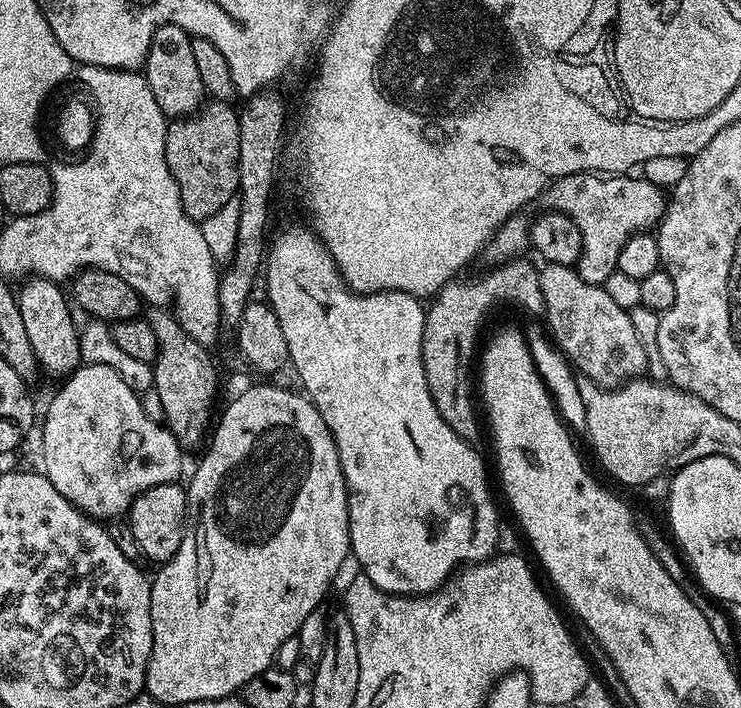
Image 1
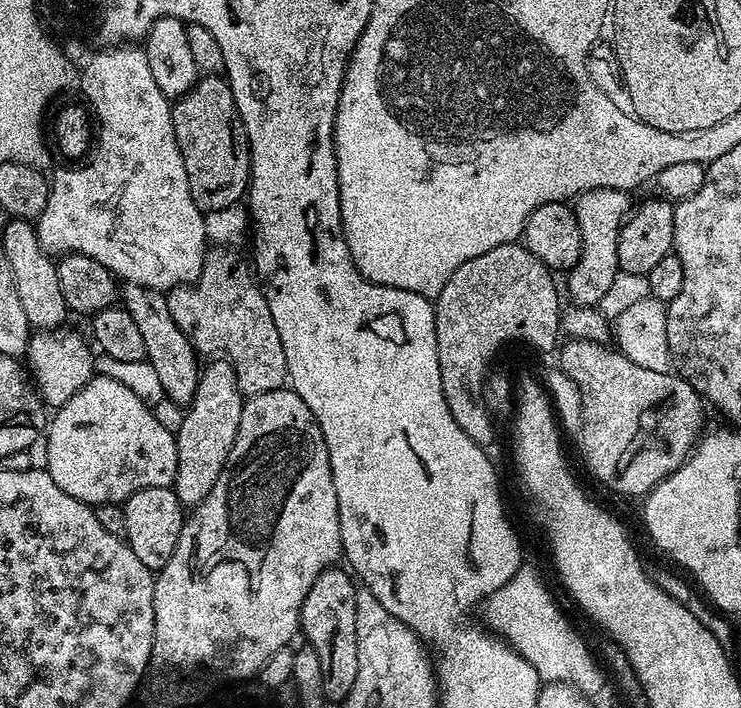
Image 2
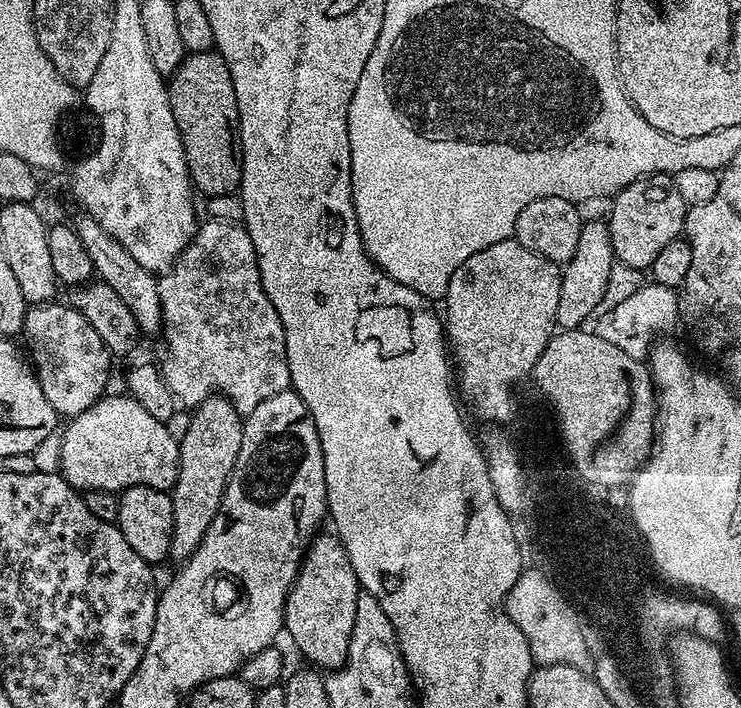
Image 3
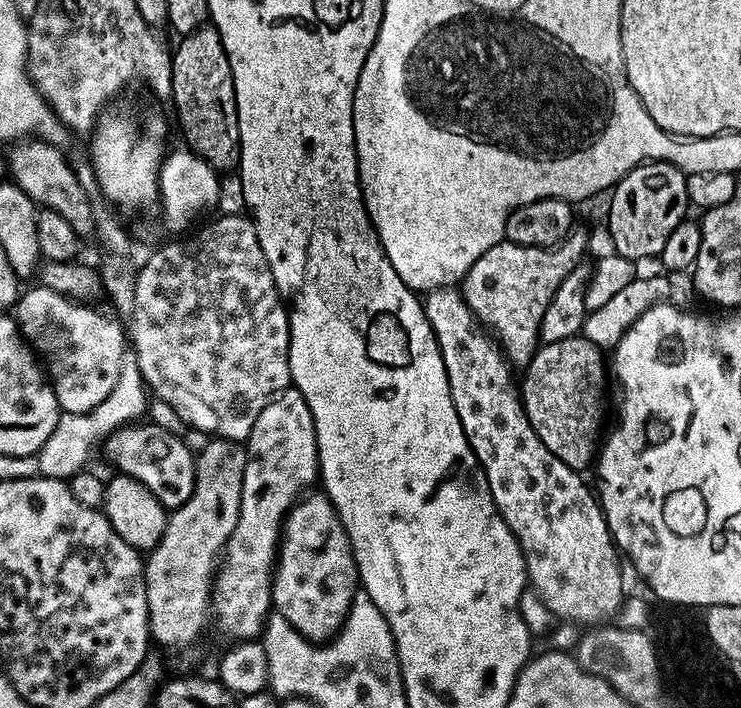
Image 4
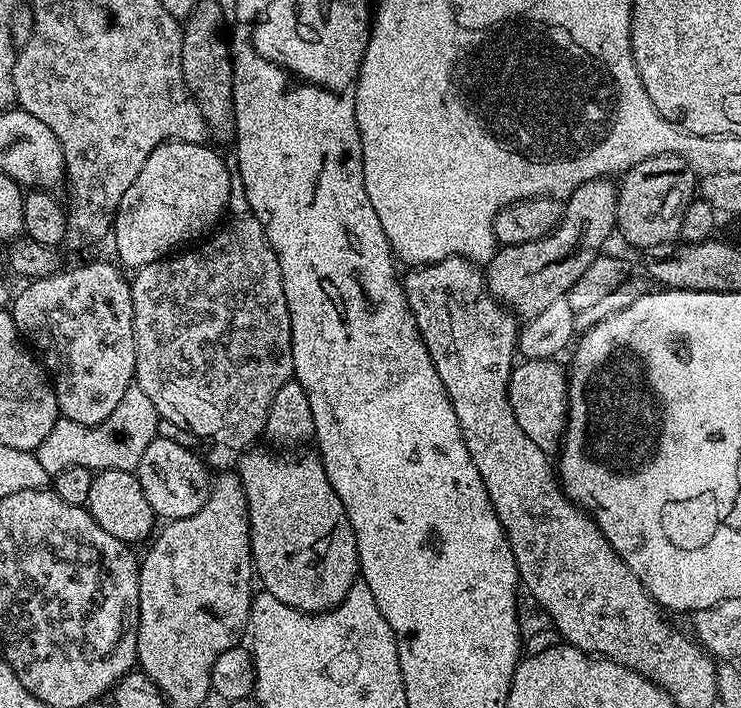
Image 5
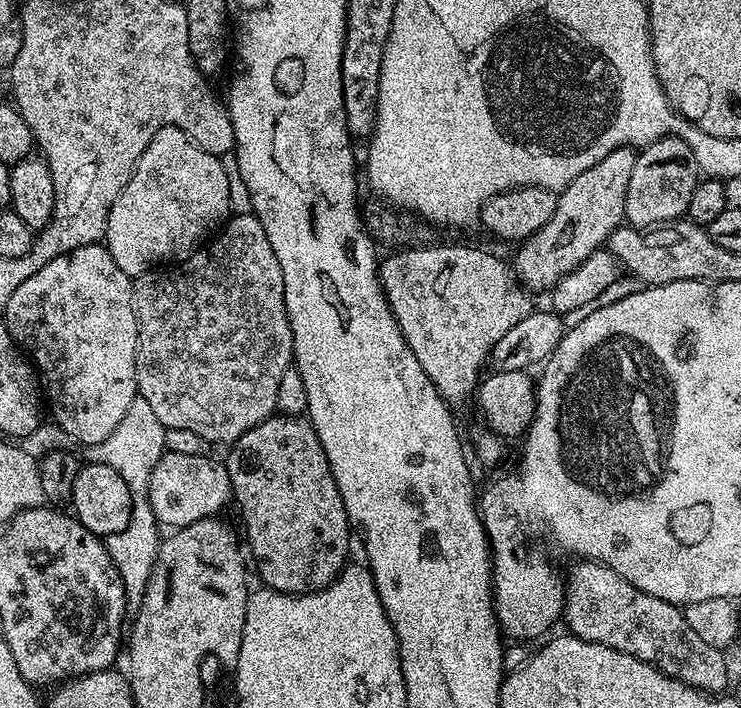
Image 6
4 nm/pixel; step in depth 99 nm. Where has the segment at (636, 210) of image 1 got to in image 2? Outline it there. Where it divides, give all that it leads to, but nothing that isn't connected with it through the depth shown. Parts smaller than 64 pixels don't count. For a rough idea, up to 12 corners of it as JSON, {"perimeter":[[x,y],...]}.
{"perimeter":[[589,188],[574,200],[582,254],[568,292],[599,305],[614,282],[622,188]]}

